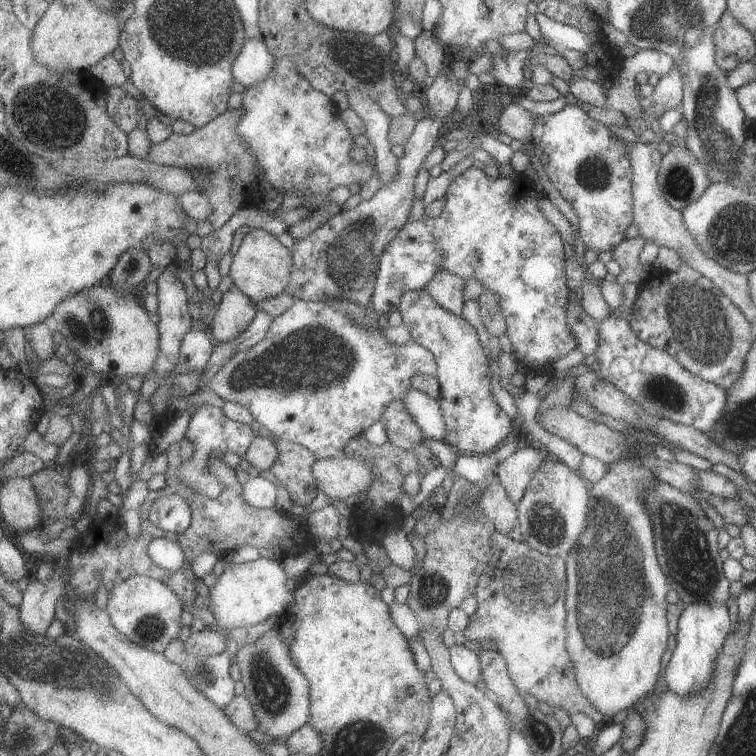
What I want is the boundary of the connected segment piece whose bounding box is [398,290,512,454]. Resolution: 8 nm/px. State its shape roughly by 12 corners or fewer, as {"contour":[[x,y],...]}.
{"contour":[[424,290],[398,311],[436,357],[446,440],[496,451],[512,421],[492,398],[475,326]]}

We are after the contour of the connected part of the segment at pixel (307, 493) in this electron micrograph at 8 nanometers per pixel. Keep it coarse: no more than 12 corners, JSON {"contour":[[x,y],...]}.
{"contour":[[292,441],[270,469],[295,503],[307,507],[321,492],[316,454]]}

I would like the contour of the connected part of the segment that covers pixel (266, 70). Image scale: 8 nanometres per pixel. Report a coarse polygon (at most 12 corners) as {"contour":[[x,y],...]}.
{"contour":[[264,36],[246,40],[232,69],[236,82],[257,87],[276,70]]}

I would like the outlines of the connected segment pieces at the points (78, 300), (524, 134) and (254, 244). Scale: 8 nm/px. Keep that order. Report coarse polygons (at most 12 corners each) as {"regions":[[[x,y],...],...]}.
{"regions":[[[108,281],[53,314],[109,380],[152,374],[160,326]],[[518,104],[503,108],[494,128],[529,139],[534,116]],[[251,229],[229,275],[254,302],[285,293],[292,249]]]}

